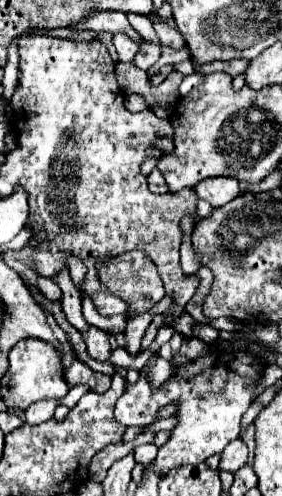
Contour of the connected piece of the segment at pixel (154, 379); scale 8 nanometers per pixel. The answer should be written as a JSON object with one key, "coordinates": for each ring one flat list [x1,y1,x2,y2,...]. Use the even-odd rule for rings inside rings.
{"coordinates":[[158,357,154,363,150,363,148,365,148,383,150,383,150,387,162,387,162,385,166,385,166,381,172,377,172,365,170,365,170,361,166,361,166,359,162,359,162,357]]}

